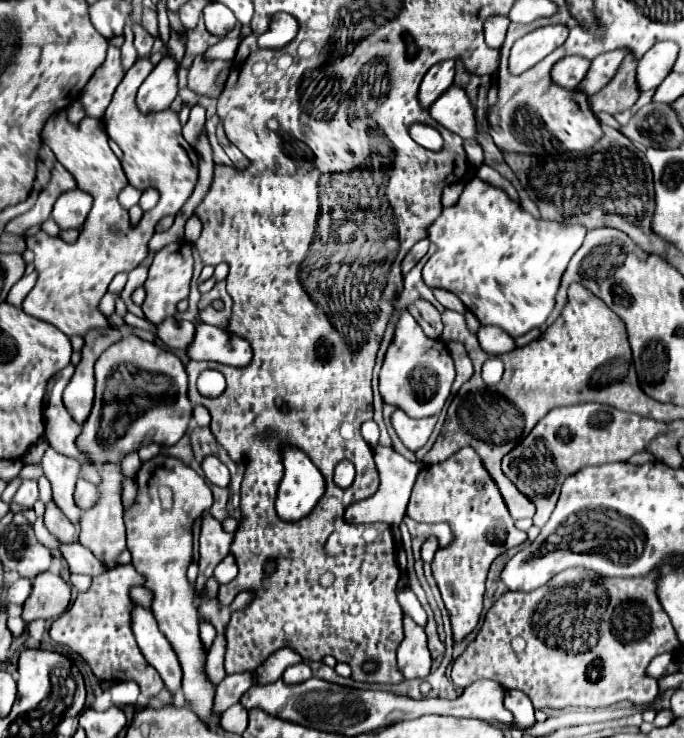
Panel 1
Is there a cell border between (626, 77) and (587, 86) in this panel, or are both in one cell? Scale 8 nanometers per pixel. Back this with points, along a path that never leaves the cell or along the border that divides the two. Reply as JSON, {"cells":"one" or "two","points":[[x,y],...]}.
{"cells":"two","points":[[587,96],[595,95],[608,85],[612,77],[618,72],[626,55],[631,52]]}

